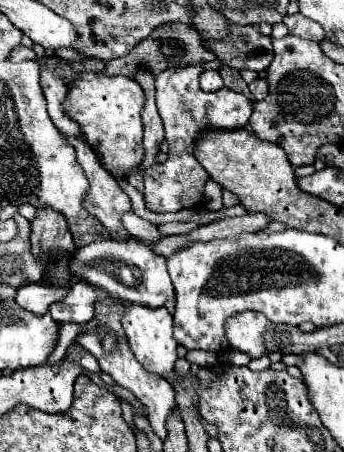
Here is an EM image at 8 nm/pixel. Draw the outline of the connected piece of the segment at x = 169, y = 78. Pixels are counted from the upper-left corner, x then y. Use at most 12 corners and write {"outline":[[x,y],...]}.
{"outline":[[202,65],[156,77],[168,159],[144,171],[154,213],[202,205],[210,179],[194,159],[208,129],[244,127],[252,103],[204,93]]}

